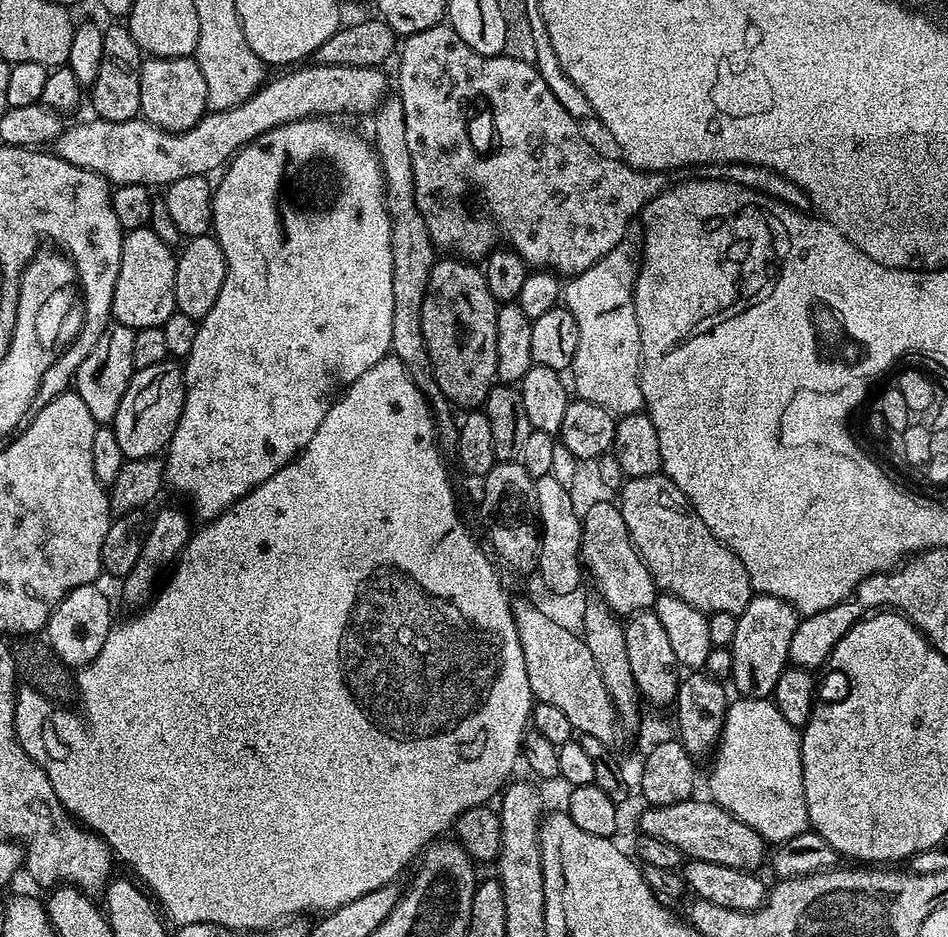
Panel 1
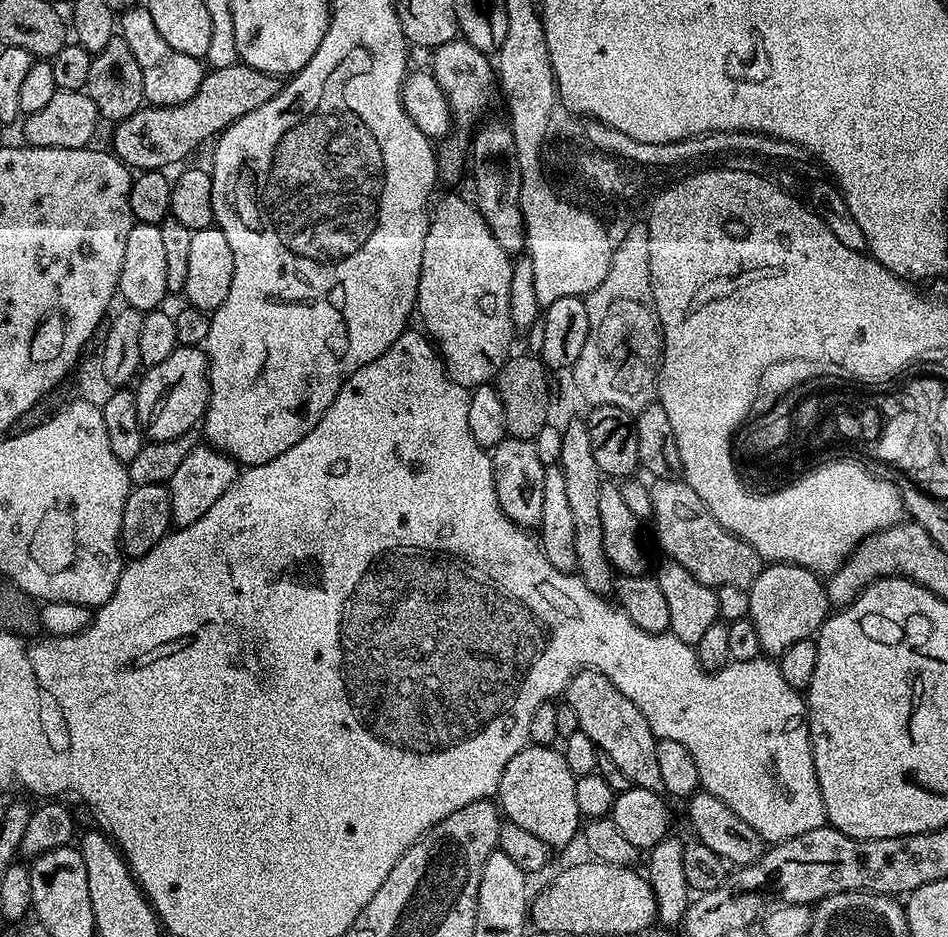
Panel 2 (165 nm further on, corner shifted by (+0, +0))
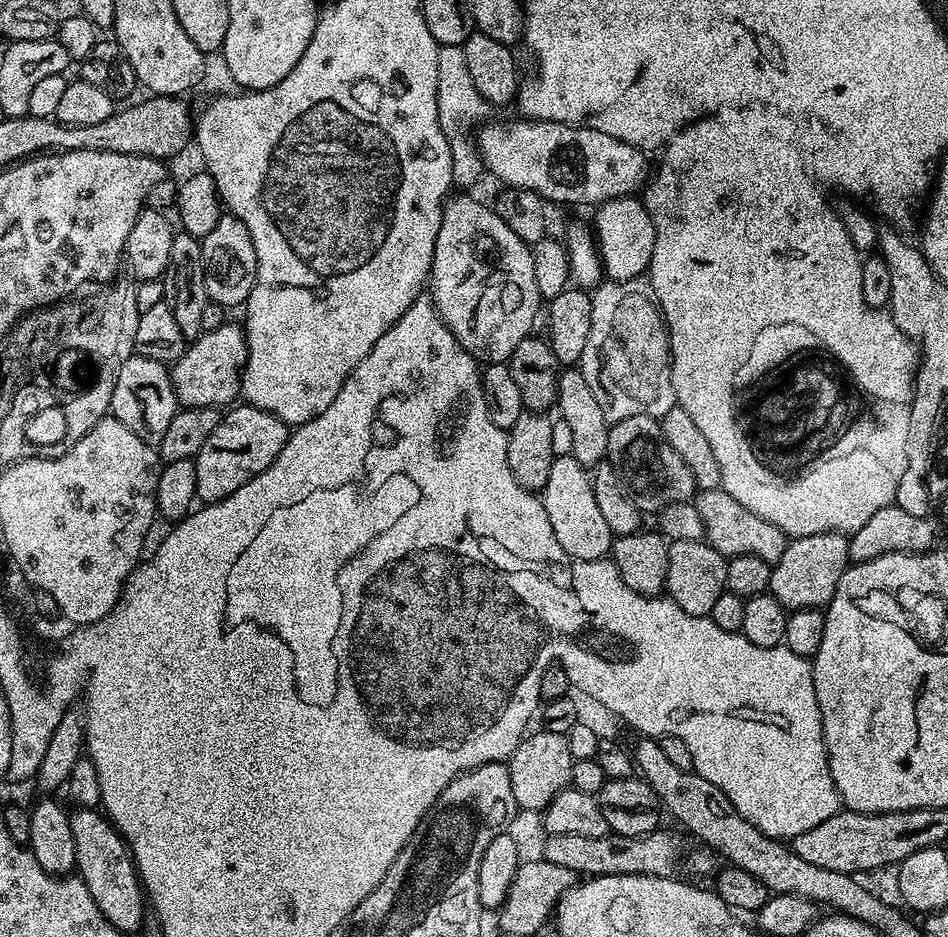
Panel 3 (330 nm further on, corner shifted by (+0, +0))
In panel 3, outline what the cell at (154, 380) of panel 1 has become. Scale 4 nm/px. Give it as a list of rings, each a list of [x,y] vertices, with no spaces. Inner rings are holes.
[[[226,322],[218,330],[201,332],[185,347],[182,358],[171,365],[172,389],[186,408],[220,408],[241,395],[240,374],[248,357],[248,338],[239,323]]]

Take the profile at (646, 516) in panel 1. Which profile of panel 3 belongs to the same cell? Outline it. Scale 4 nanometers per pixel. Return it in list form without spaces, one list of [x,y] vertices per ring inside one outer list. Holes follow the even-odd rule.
[[[723,488],[703,489],[695,497],[694,503],[705,524],[704,535],[707,543],[711,544],[714,550],[721,552],[725,558],[757,556],[770,565],[776,564],[778,558],[782,558],[789,537],[785,536],[782,530],[778,530],[774,522],[766,522],[766,518],[758,518],[758,514],[746,510],[742,502],[734,502],[734,498],[730,498],[730,494],[726,494]]]

